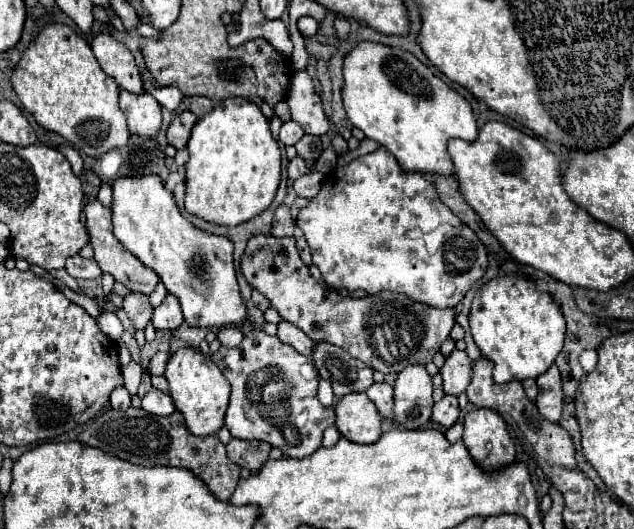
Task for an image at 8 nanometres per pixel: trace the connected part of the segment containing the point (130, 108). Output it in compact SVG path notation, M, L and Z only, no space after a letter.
M119 91L119 107L127 117L129 131L145 137L153 137L161 125L161 105L147 93Z

